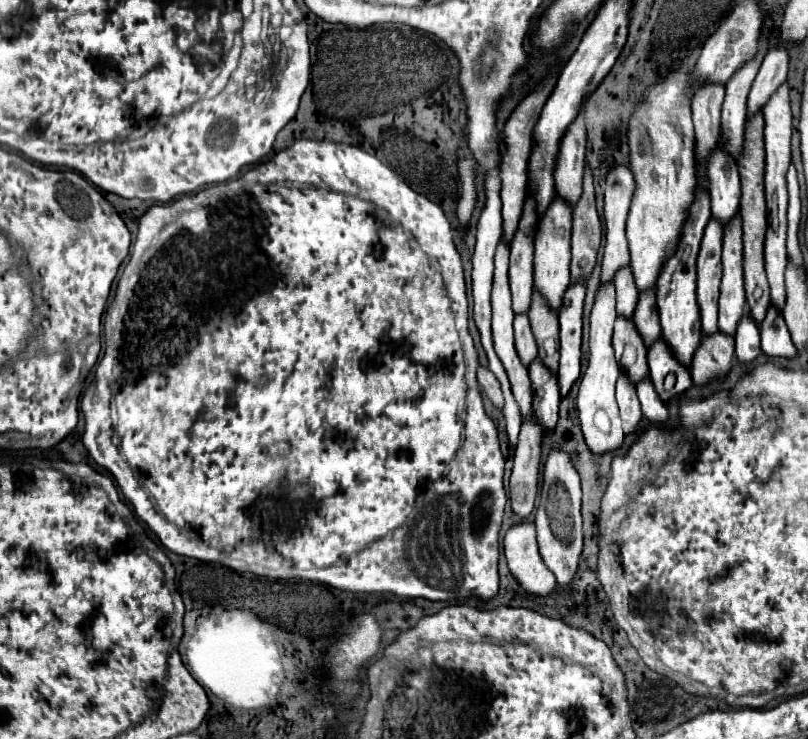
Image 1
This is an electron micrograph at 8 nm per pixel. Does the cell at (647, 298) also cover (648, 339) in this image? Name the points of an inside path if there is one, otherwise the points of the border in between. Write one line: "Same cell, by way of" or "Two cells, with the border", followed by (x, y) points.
Same cell, by way of (647, 329)

